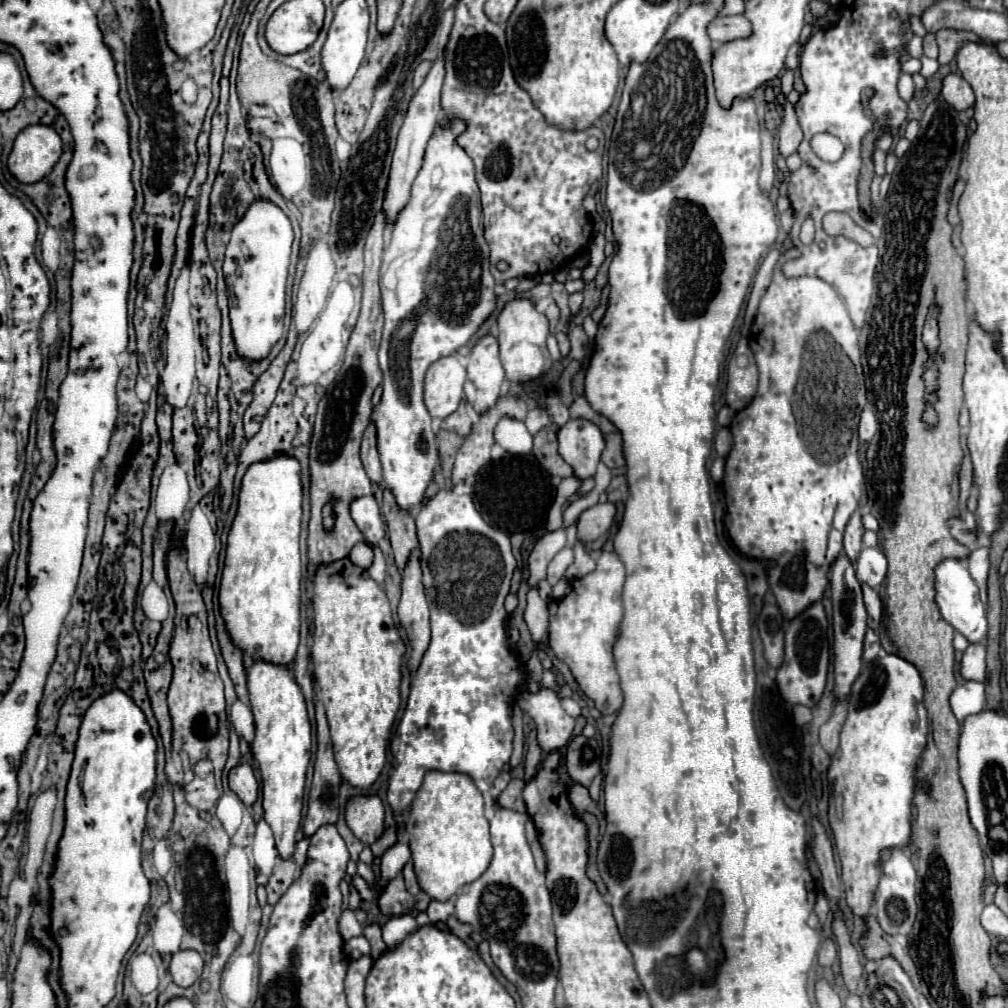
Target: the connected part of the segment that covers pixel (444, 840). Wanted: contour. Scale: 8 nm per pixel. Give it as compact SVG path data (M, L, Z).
M425 773L425 781L405 817L405 833L419 885L437 901L451 899L463 885L481 877L493 857L483 795L465 773Z

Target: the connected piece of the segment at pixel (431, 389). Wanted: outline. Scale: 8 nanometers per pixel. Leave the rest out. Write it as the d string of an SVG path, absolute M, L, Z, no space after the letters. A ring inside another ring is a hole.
M457 355L435 361L425 375L425 407L431 417L449 417L463 399L465 369Z

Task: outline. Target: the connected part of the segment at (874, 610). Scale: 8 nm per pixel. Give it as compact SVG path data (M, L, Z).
M863 585L863 599L865 599L865 607L867 607L867 613L869 613L869 619L867 619L867 625L871 629L879 629L879 623L881 623L881 613L883 613L883 603L877 595L875 589L871 589L869 585Z

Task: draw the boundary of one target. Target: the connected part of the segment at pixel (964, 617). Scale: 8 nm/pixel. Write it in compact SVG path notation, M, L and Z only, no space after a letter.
M945 559L935 565L935 603L941 611L941 617L953 625L959 633L963 633L971 643L979 643L987 637L987 617L985 605L979 599L977 585L967 569L967 563L961 559Z

